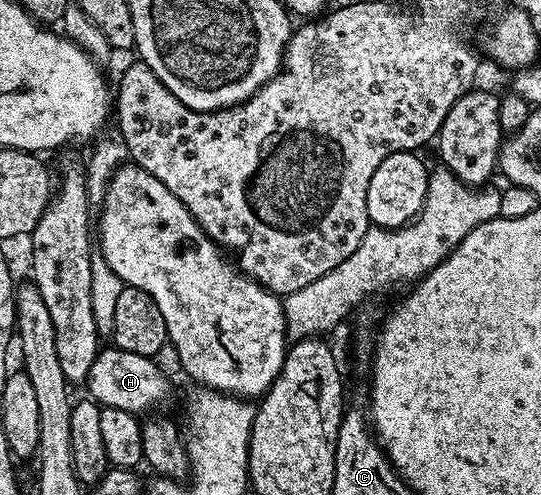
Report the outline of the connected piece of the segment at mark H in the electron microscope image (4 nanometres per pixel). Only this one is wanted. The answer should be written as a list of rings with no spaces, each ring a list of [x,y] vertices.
[[[112,345],[106,347],[106,351],[105,348],[98,350],[89,370],[87,395],[94,403],[111,409],[127,409],[133,415],[140,416],[141,411],[152,412],[156,408],[153,407],[156,403],[161,403],[168,397],[169,379],[157,368],[156,358],[139,353],[127,353]]]

